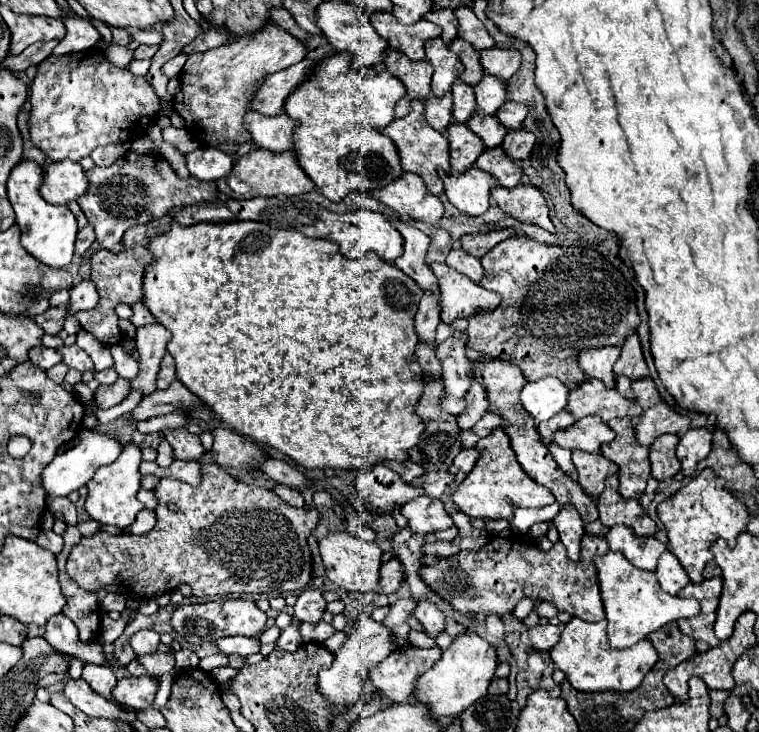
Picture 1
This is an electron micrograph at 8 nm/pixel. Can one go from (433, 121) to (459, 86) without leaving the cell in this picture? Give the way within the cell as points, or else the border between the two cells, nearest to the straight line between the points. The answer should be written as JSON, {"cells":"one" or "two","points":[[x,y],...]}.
{"cells":"two","points":[[451,92],[451,96],[453,99],[452,117],[454,118],[454,122]]}

